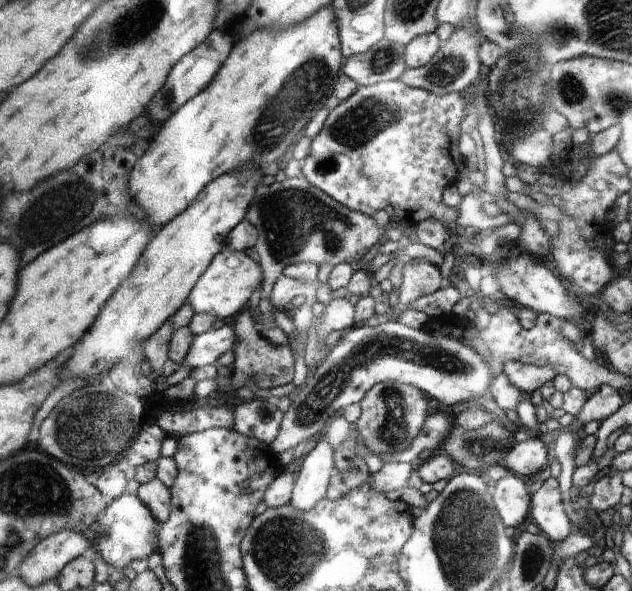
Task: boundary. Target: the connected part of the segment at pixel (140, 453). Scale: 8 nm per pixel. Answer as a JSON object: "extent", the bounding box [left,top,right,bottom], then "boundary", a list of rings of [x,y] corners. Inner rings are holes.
{"extent":[126,423,166,468],"boundary":[[[146,423],[137,441],[126,452],[128,464],[138,468],[157,461],[162,457],[160,451],[166,437],[166,433],[156,423]]]}

